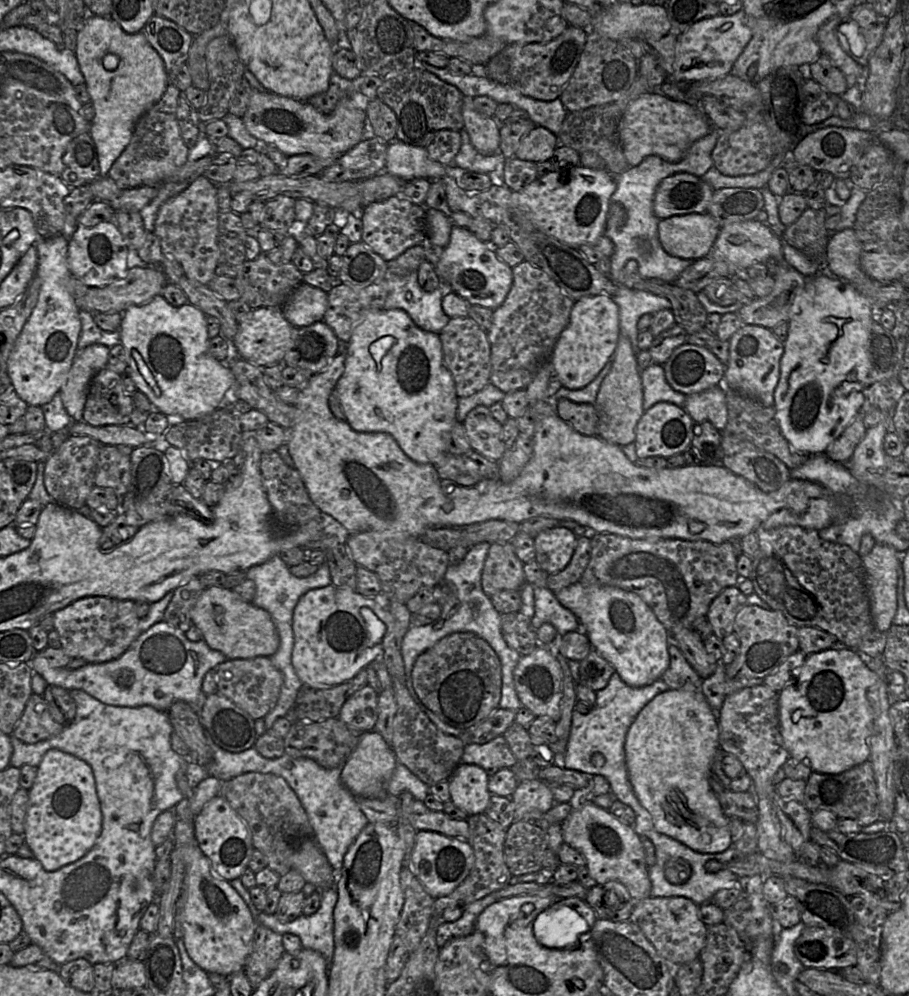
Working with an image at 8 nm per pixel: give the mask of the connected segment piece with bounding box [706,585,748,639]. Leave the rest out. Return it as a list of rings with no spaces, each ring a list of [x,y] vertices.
[[[736,586],[724,589],[710,604],[706,614],[713,634],[720,639],[733,634],[737,613],[746,605],[747,596]]]

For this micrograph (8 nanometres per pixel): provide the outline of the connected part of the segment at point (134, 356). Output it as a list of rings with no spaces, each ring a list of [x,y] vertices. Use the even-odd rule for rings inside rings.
[[[159,294],[144,304],[129,306],[122,314],[120,338],[121,344],[124,346],[127,354],[127,371],[131,374],[137,390],[144,393],[149,398],[150,402],[158,409],[158,411],[165,415],[179,414],[186,421],[188,421],[211,414],[220,408],[220,403],[224,398],[226,391],[235,383],[235,377],[231,369],[223,366],[219,361],[210,355],[210,338],[208,336],[206,315],[198,307],[191,305],[190,303],[183,306],[172,306],[161,294]]]

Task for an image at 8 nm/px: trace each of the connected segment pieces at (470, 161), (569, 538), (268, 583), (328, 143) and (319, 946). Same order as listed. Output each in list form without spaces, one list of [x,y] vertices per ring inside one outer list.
[[[463,128],[459,132],[461,146],[459,152],[455,156],[454,166],[470,172],[489,175],[500,163],[505,162],[505,158],[499,149],[492,155],[482,155],[478,153],[471,144],[466,130]]]
[[[549,528],[533,540],[535,561],[550,574],[564,570],[570,563],[577,544],[577,536],[567,528]]]
[[[274,555],[265,563],[252,566],[246,571],[246,579],[252,580],[256,589],[251,603],[256,607],[266,610],[270,614],[280,638],[278,650],[268,658],[282,673],[284,681],[277,704],[264,717],[266,731],[272,728],[277,718],[286,716],[288,711],[294,707],[297,694],[304,685],[292,665],[292,650],[294,645],[292,617],[294,608],[299,598],[309,590],[323,588],[332,584],[329,567],[326,562],[319,566],[318,571],[305,578],[293,576],[288,568],[280,559],[279,555]]]
[[[252,89],[247,110],[241,119],[243,123],[245,124],[245,127],[248,130],[248,132],[259,141],[262,141],[268,146],[276,147],[278,150],[280,150],[282,153],[284,153],[288,157],[301,155],[301,154],[313,155],[319,158],[323,162],[323,168],[326,168],[326,167],[330,167],[331,165],[333,165],[342,155],[344,155],[346,152],[348,152],[350,149],[352,149],[358,143],[362,141],[362,134],[364,130],[366,131],[366,116],[367,115],[366,115],[365,110],[366,110],[366,102],[364,101],[362,102],[356,99],[351,99],[349,97],[343,97],[342,99],[339,100],[335,109],[330,114],[323,114],[311,104],[300,102],[293,98],[284,97],[275,93],[259,92],[257,90]]]
[[[336,885],[319,892],[320,907],[313,915],[301,915],[292,922],[282,922],[275,914],[261,911],[256,921],[281,935],[288,933],[298,936],[303,948],[322,954],[330,967],[334,957],[334,909],[338,892]]]

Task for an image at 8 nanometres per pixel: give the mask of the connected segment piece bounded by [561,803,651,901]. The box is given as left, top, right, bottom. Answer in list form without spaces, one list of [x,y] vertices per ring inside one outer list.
[[[586,803],[578,809],[572,809],[561,823],[563,841],[578,850],[586,859],[591,877],[598,885],[608,881],[622,883],[630,896],[641,901],[651,896],[651,881],[640,836],[608,810]]]

